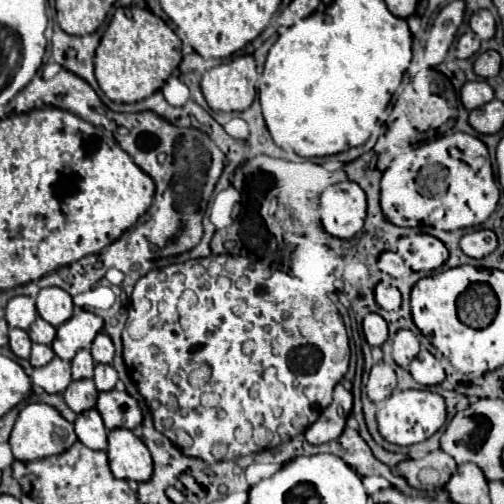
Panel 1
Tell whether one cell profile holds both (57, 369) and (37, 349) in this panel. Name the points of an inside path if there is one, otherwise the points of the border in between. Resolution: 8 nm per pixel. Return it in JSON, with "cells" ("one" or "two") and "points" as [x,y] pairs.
{"cells":"two","points":[[34,368],[46,366],[46,364],[49,364],[55,357]]}

